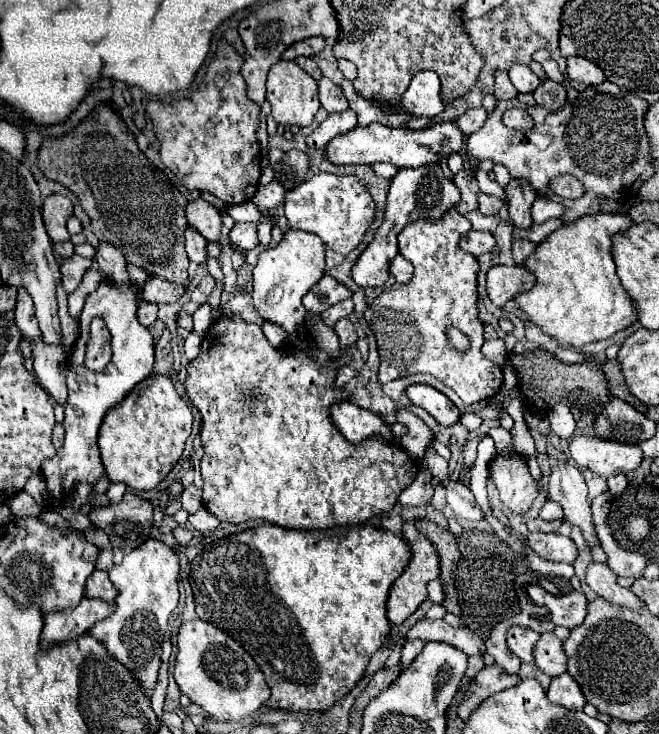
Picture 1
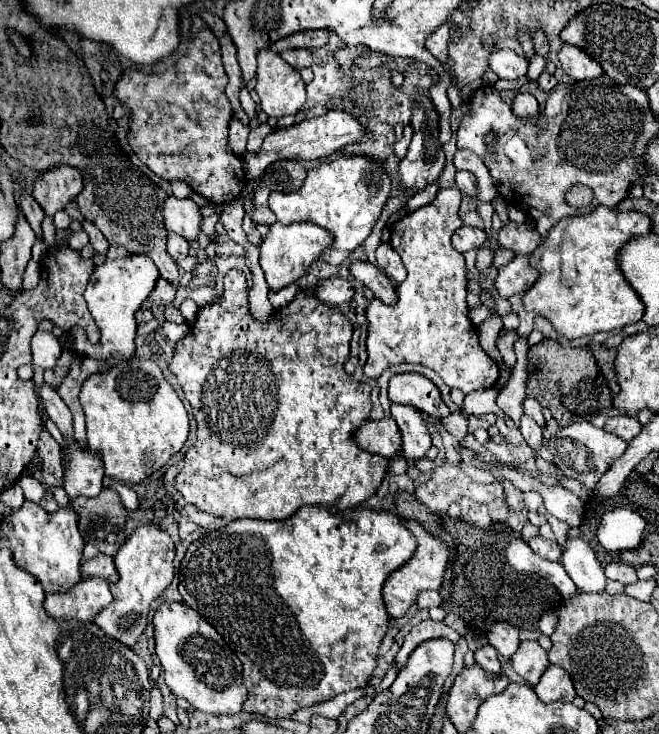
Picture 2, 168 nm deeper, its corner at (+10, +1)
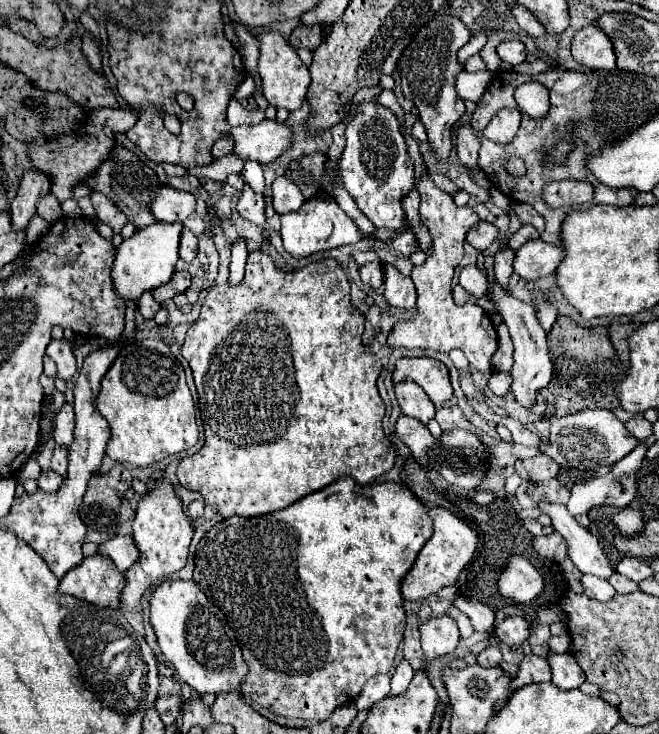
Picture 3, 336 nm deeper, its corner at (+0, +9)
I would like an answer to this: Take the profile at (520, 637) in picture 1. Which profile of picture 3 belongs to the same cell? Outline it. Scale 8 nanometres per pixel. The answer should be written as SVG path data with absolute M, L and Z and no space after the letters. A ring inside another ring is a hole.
M508 617L508 619L504 619L502 623L496 625L494 633L508 647L520 647L528 639L528 635L530 635L528 621L522 619L522 617Z

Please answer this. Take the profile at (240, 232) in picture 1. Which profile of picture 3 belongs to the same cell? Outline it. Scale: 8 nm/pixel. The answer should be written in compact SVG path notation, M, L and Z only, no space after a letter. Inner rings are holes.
M276 177L272 185L272 201L276 213L284 215L290 211L296 211L304 203L304 195L300 195L300 189L286 177Z

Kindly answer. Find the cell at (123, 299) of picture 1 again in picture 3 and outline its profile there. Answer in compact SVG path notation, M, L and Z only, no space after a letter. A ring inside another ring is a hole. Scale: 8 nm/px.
M150 223L148 227L136 229L130 239L124 239L122 245L118 247L114 269L112 269L112 279L116 291L124 299L136 301L144 291L152 291L164 283L170 281L176 261L178 261L178 245L180 245L180 235L182 235L184 225L182 223Z

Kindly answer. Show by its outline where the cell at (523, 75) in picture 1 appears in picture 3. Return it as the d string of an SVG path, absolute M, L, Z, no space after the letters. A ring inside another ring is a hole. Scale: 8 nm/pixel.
M510 39L510 41L502 41L498 45L498 55L502 61L510 63L510 65L518 65L524 63L526 59L526 45L520 39Z

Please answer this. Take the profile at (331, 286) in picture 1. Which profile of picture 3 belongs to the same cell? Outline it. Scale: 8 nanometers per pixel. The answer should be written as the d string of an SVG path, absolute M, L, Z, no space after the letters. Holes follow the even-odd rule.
M372 261L366 263L364 267L360 267L360 279L362 283L370 285L372 289L380 289L384 285L384 275L382 275L382 263L380 261Z

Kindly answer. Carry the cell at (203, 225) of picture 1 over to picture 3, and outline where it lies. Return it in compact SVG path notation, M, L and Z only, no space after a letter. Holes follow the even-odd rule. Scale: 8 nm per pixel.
M162 185L160 191L156 191L156 199L152 203L152 215L158 221L186 221L196 207L196 199L192 193L172 189L168 185Z

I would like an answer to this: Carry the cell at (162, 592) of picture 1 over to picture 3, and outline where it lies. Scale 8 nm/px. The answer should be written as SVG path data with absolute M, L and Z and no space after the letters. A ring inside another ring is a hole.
M164 477L156 481L154 491L148 491L138 501L138 509L136 509L136 517L134 517L134 533L132 535L136 539L136 547L140 549L140 557L126 573L128 583L122 591L120 601L122 601L122 607L126 611L142 613L140 597L148 591L148 587L154 581L164 579L172 573L178 573L186 565L188 547L190 547L192 535L194 535L194 527L192 527L188 515L182 509L180 497L176 495L174 487Z

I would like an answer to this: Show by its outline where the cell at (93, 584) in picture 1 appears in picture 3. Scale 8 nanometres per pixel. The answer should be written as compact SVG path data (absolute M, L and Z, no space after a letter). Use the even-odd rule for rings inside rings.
M116 535L108 541L104 541L100 545L98 553L110 557L122 573L128 571L128 567L132 567L138 559L138 551L136 551L136 543L134 543L132 535Z

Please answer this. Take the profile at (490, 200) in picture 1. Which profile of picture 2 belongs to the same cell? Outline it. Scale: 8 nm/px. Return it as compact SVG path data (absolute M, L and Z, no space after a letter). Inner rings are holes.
M458 171L456 173L456 185L464 195L468 195L470 199L476 199L476 177L474 177L474 173Z

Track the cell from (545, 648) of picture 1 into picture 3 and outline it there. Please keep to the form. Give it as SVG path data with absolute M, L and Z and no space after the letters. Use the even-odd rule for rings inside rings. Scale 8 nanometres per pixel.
M538 655L524 657L518 667L518 675L510 683L510 693L524 685L540 683L540 681L548 681L548 679L550 679L550 665L546 663L544 657L538 657Z

